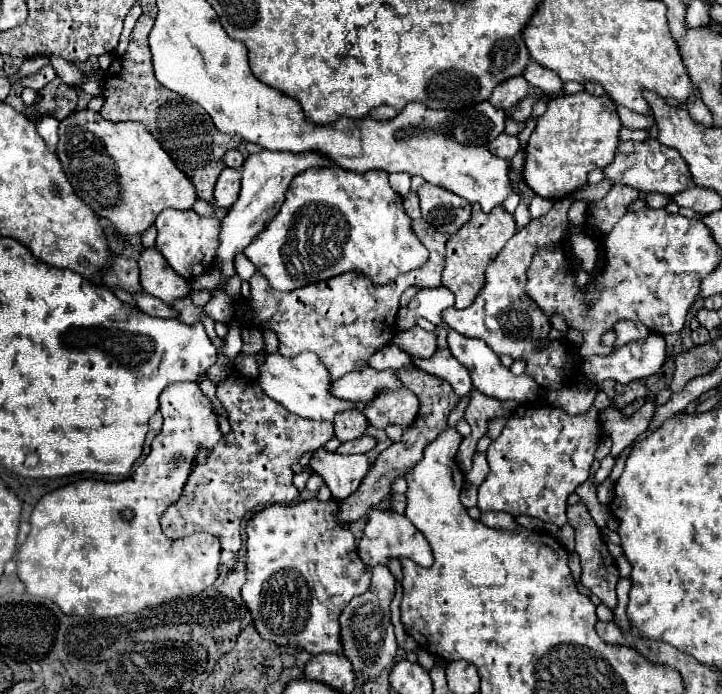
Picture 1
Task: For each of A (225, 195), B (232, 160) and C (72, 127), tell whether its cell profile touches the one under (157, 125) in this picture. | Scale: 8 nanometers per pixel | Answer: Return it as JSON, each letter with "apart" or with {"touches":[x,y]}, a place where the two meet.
{"A":{"touches":[214,185]},"B":{"touches":[225,153]},"C":{"touches":[159,144]}}

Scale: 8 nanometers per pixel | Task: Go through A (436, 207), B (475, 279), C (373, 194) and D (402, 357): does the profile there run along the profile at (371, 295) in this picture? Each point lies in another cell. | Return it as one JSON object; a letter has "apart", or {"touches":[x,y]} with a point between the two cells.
{"A":{"touches":[433,227]},"B":{"touches":[445,260]},"C":{"touches":[355,269]},"D":{"touches":[376,351]}}

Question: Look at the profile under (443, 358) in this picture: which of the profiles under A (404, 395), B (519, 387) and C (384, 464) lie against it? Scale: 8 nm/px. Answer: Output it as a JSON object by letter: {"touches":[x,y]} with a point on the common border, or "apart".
{"A":"apart","B":{"touches":[462,365]},"C":{"touches":[441,378]}}

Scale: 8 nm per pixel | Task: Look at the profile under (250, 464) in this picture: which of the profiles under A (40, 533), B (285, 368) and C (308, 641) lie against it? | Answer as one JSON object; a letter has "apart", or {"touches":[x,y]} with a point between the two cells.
{"A":{"touches":[180,498]},"B":{"touches":[289,409]},"C":{"touches":[274,503]}}

